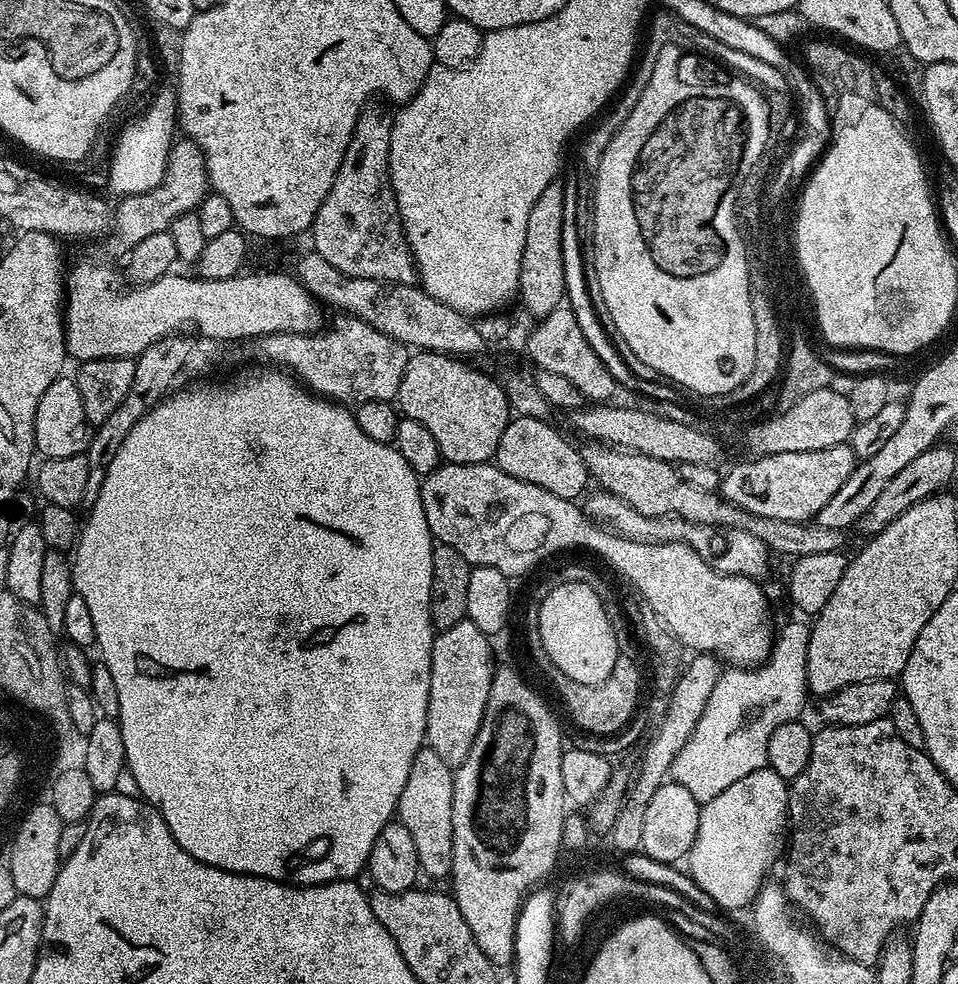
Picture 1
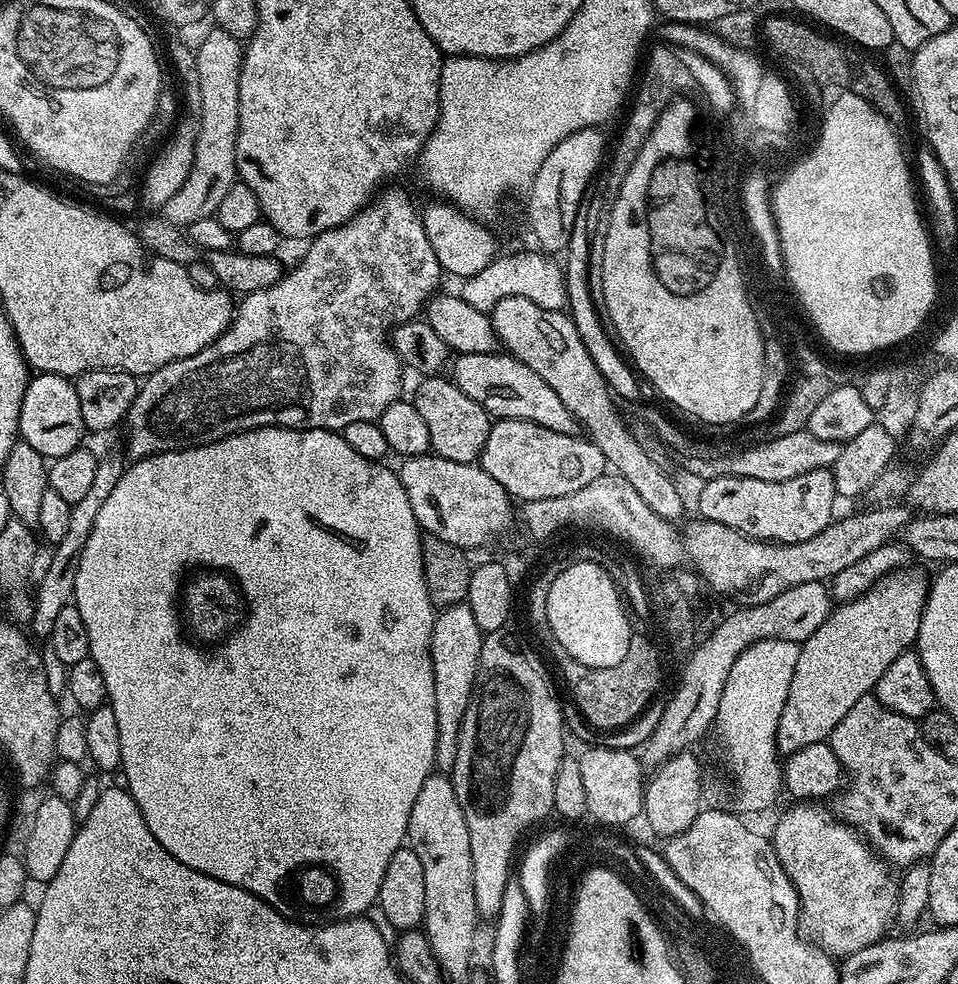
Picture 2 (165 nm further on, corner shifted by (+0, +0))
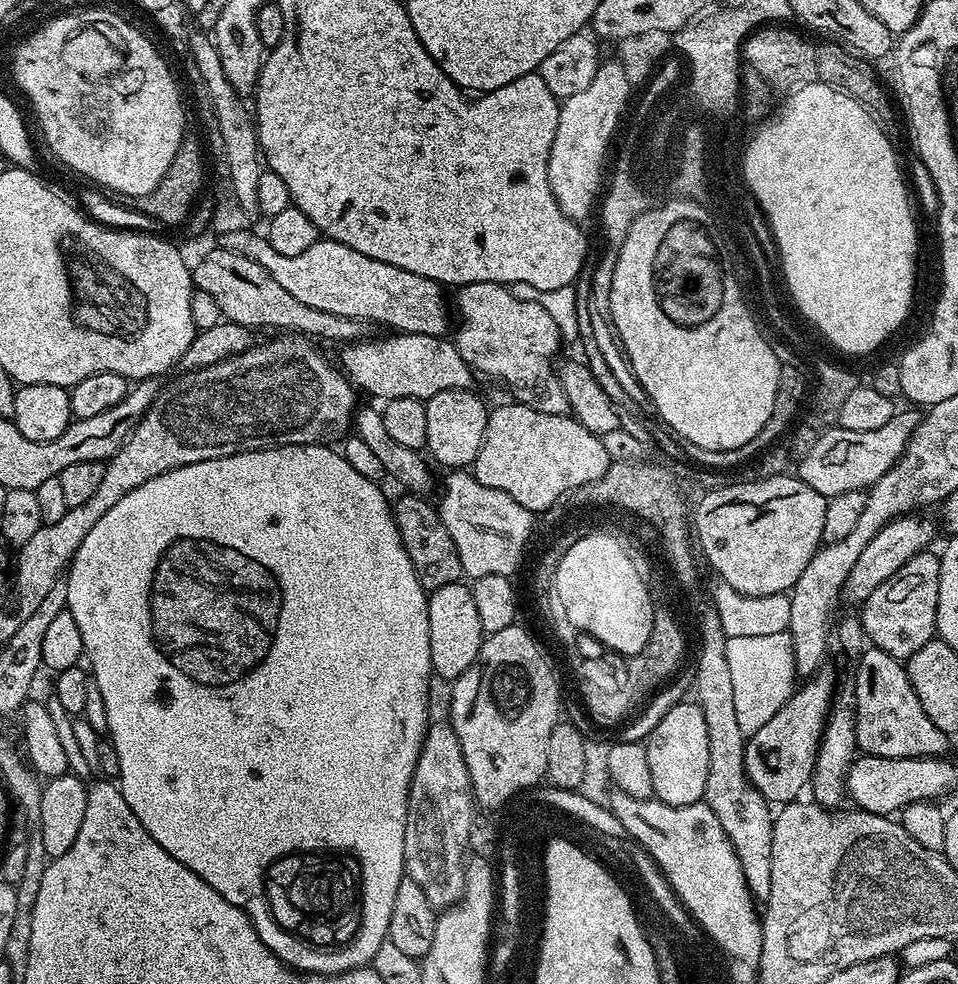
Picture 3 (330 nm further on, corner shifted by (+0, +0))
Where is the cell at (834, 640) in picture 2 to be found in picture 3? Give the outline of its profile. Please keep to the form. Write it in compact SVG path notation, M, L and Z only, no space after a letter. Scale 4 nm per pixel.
M821 666L799 685L798 690L793 691L782 710L778 710L778 714L774 714L762 730L747 737L744 745L746 774L755 788L767 798L769 805L789 804L801 795L799 792L803 788L805 791L809 787L837 687L835 674L828 666Z

